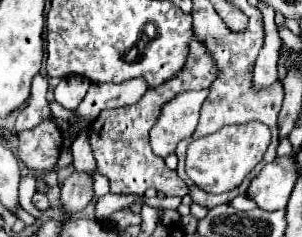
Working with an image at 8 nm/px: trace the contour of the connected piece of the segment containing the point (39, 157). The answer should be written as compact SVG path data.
M42 120L38 126L18 132L20 160L32 170L52 170L58 161L63 134L52 120Z

